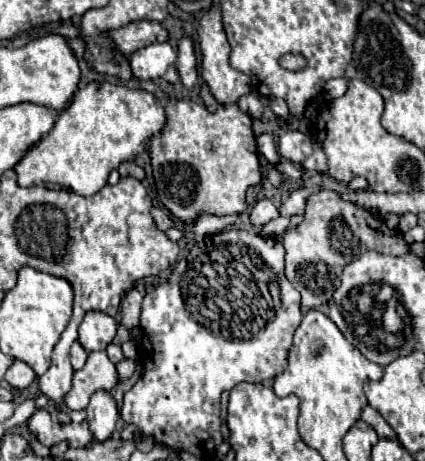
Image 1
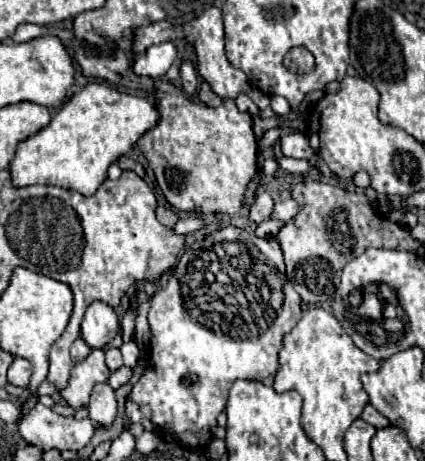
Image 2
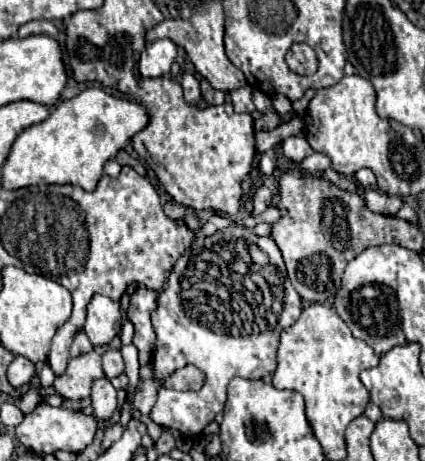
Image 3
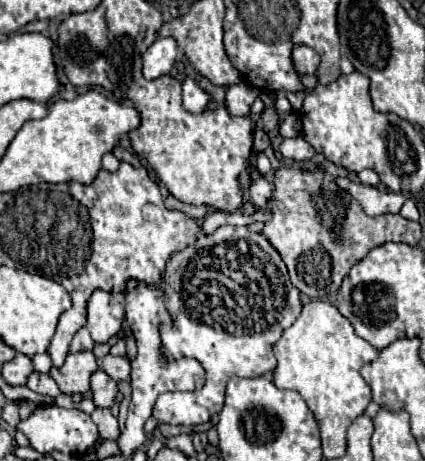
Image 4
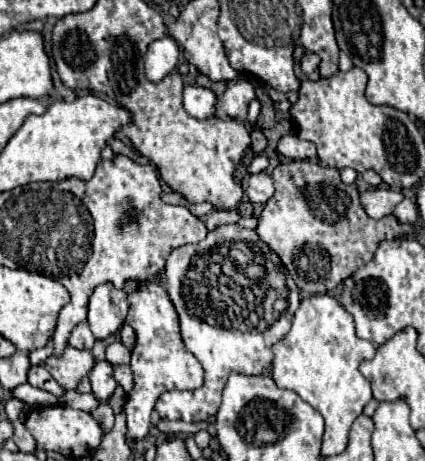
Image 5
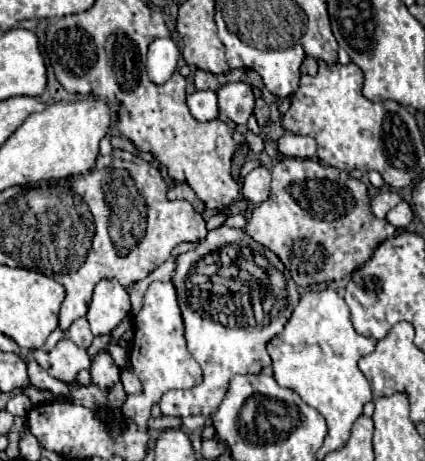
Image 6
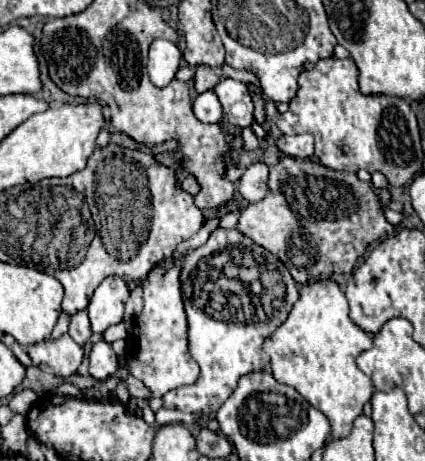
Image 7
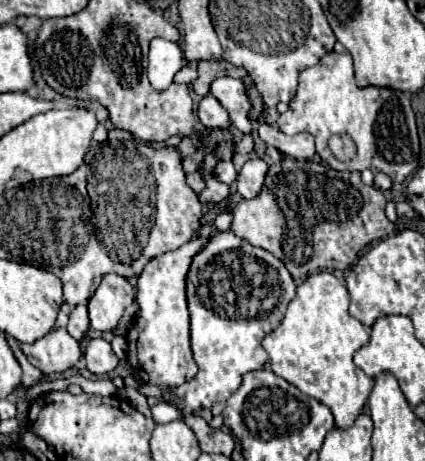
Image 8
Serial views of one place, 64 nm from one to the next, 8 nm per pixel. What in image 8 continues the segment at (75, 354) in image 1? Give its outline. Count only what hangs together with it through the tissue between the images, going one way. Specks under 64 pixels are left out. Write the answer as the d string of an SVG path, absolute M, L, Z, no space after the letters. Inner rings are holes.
M86 304L74 306L72 312L70 312L70 320L68 320L66 330L68 330L76 340L82 340L82 338L86 336L88 328L90 328L90 322L88 322L88 310L86 310Z

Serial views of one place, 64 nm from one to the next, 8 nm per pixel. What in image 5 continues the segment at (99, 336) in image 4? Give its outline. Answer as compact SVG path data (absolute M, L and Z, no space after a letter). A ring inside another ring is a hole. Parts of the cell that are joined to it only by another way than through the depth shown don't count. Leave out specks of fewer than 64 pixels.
M100 284L94 288L88 304L88 324L96 338L108 338L118 328L122 328L128 314L126 292L114 288L112 284Z

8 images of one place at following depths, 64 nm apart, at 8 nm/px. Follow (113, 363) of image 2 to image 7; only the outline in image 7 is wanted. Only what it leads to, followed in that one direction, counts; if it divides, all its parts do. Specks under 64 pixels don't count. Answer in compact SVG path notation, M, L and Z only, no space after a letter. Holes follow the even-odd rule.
M128 376L126 382L128 382L128 390L130 390L132 396L136 396L136 398L150 398L148 388L140 380L136 380L134 376Z

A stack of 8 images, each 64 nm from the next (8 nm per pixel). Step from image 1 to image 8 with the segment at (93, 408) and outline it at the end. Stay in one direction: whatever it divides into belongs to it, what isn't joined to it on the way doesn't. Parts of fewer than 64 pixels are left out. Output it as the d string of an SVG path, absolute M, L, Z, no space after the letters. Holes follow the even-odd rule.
M92 338L86 352L84 352L84 356L86 356L88 370L96 376L108 374L118 366L118 358L112 352L110 342L104 340L104 338Z

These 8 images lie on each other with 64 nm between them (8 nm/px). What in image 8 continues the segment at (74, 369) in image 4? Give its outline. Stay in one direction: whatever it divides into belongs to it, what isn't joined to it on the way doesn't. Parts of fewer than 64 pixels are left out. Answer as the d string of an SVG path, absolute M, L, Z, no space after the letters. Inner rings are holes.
M54 328L34 344L20 344L20 348L26 358L44 374L64 372L82 356L78 340L74 340L66 328Z

